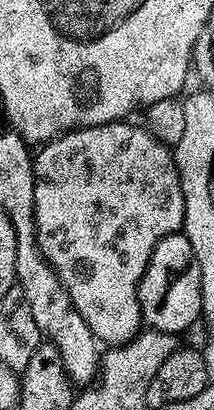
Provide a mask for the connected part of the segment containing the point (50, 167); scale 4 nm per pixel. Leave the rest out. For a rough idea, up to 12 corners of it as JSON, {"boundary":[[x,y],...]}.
{"boundary":[[131,121],[33,155],[37,245],[103,345],[184,230],[172,148]]}

